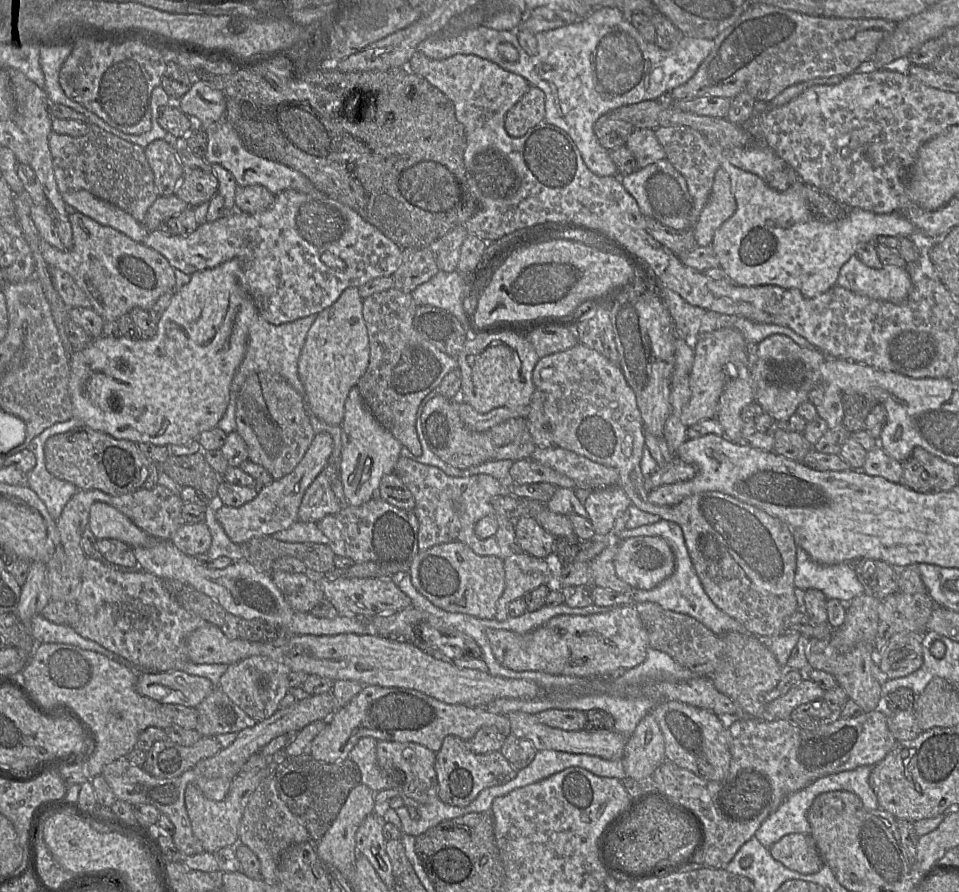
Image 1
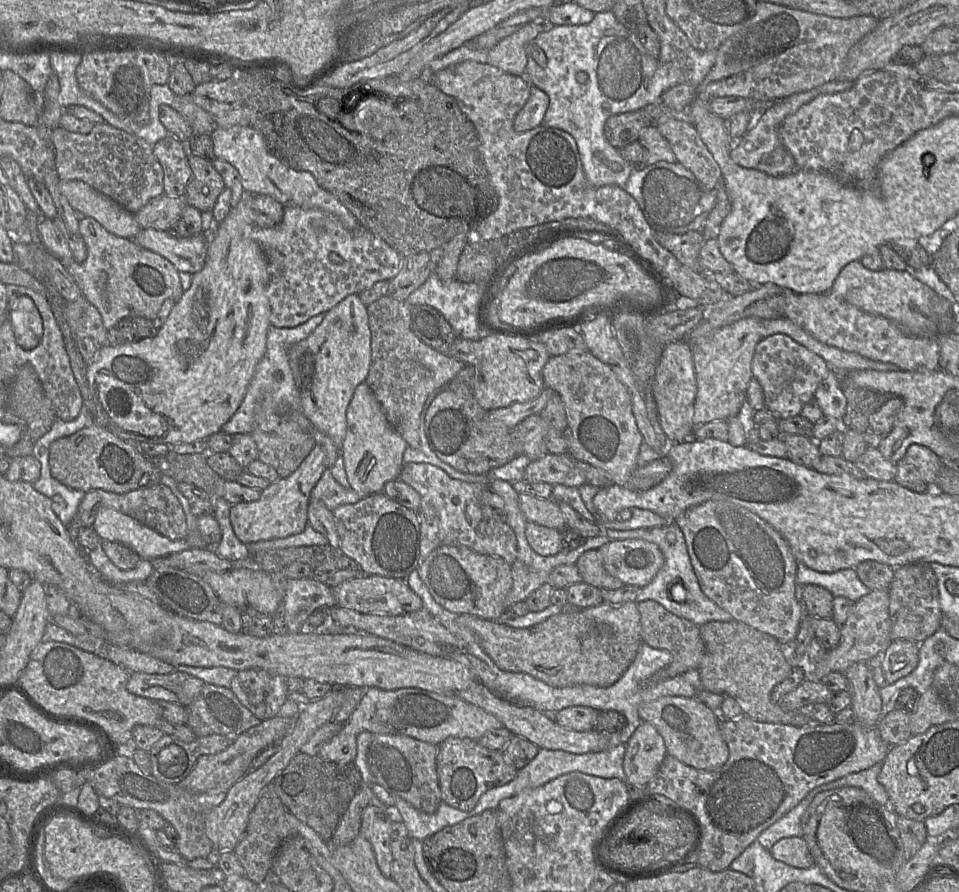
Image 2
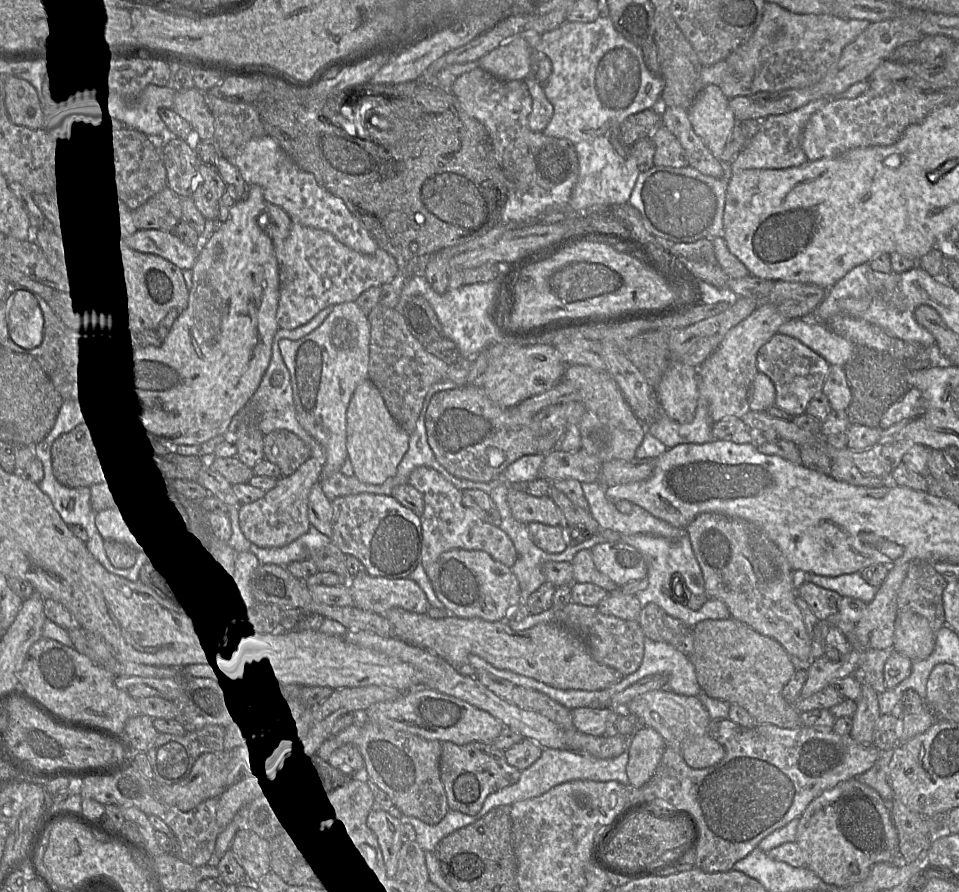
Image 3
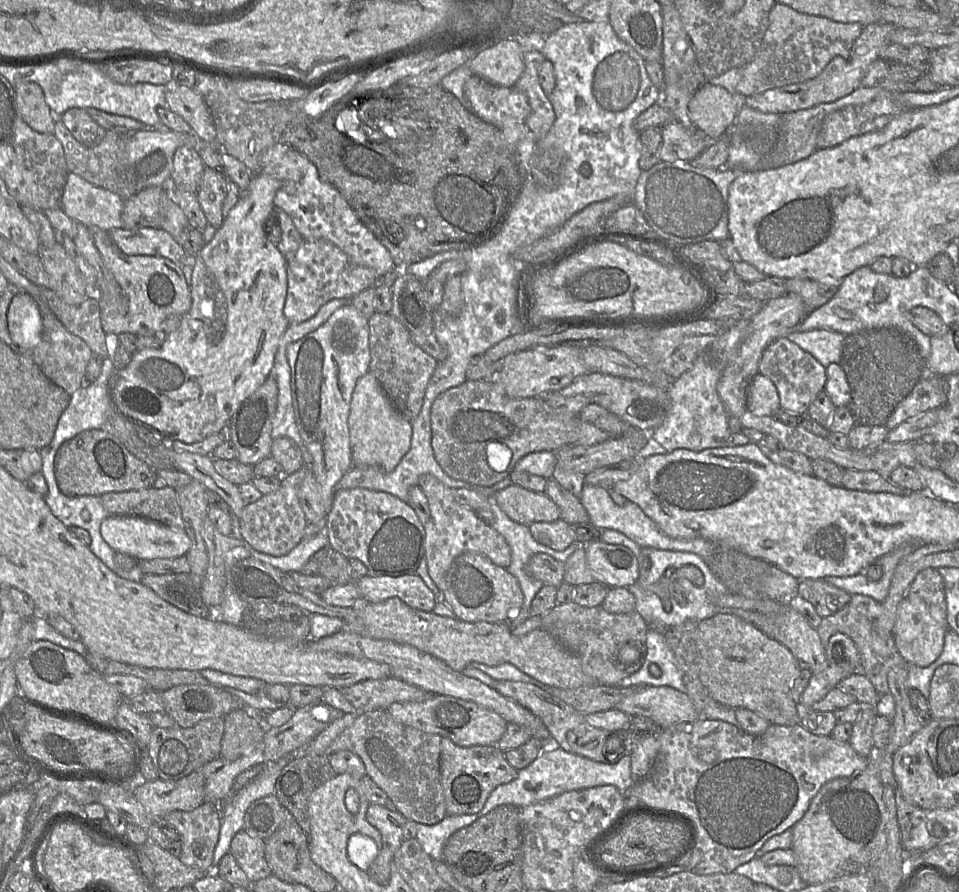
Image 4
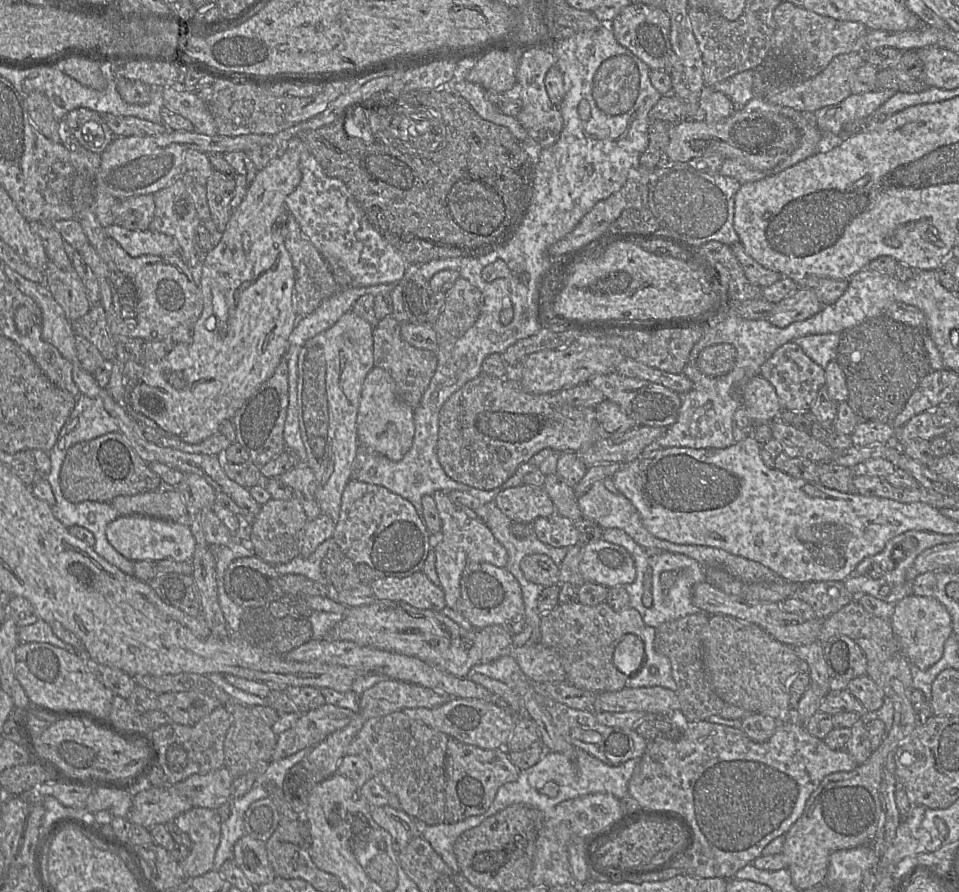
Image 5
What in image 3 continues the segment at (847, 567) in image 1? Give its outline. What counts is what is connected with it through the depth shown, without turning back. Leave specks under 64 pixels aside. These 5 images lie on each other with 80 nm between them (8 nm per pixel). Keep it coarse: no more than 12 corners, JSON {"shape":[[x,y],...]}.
{"shape":[[806,572],[804,581],[842,597],[869,603],[878,588],[860,572],[821,576]]}

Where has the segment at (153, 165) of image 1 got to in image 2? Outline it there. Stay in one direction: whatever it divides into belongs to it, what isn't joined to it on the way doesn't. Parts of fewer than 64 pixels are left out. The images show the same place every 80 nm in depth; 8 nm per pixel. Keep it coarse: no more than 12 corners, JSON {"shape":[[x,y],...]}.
{"shape":[[185,143],[153,145],[163,193],[183,198],[192,176]]}

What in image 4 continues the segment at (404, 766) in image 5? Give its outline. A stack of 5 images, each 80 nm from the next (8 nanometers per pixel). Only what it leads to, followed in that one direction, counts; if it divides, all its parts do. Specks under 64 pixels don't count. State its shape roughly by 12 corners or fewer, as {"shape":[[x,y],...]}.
{"shape":[[358,713],[348,750],[407,820],[446,816],[442,737]]}

